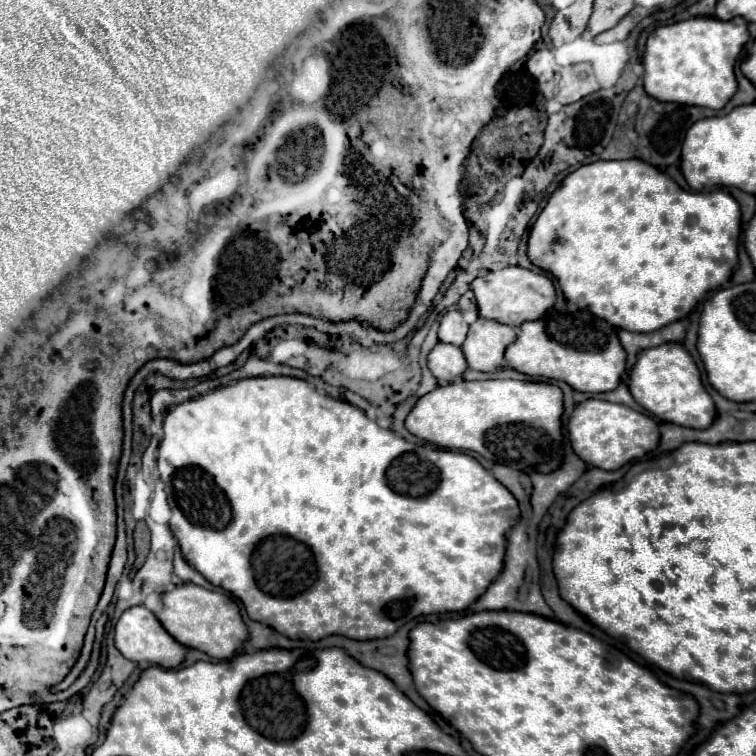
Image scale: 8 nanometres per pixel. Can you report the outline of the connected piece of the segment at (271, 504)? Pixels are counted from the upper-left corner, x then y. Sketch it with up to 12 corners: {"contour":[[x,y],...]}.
{"contour":[[294,377],[170,407],[184,559],[290,639],[500,575],[514,495]]}

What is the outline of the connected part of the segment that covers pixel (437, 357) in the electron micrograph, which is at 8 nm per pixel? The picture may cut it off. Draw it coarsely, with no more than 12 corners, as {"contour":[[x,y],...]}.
{"contour":[[438,343],[428,367],[440,385],[468,369],[460,347]]}

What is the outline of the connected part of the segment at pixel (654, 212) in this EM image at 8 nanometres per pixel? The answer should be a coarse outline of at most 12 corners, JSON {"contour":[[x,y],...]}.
{"contour":[[640,159],[552,193],[528,257],[632,333],[738,269],[740,205]]}

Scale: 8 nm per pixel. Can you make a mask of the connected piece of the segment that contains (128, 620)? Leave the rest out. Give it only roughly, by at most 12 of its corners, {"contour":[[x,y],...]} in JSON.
{"contour":[[142,605],[122,613],[114,629],[118,651],[136,663],[182,665],[176,643]]}

